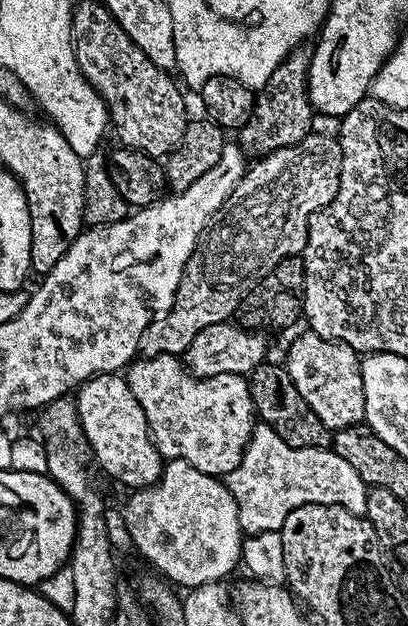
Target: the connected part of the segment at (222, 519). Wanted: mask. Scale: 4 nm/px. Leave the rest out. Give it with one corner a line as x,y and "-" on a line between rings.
182,458
168,460
161,478
151,487
134,490
123,509
125,531
138,553
170,584
181,589
224,580
241,563
241,544
244,532
238,515
238,503
226,482
195,469

